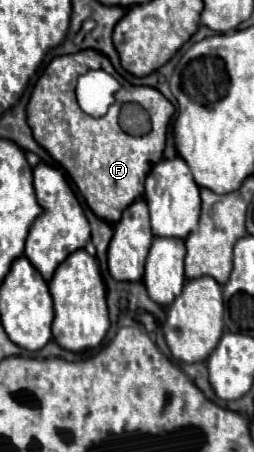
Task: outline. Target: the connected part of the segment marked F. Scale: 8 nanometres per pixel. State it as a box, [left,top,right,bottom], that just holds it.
[27,49,173,225]

